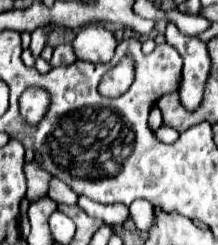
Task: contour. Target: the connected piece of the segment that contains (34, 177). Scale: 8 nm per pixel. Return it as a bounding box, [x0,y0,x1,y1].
[25,162,49,200]

